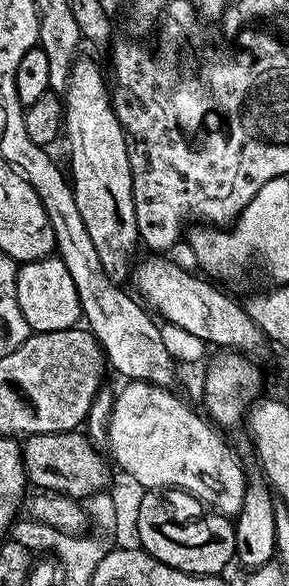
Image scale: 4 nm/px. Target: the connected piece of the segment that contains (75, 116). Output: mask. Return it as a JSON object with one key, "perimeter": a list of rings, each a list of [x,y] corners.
{"perimeter":[[[78,58],[71,68],[71,78],[64,93],[65,131],[64,136],[70,146],[70,183],[72,193],[78,202],[78,214],[82,214],[82,222],[86,226],[86,234],[90,234],[90,242],[94,242],[94,250],[98,250],[98,258],[102,258],[102,270],[112,281],[124,282],[129,279],[134,268],[132,251],[138,248],[136,215],[134,214],[134,198],[132,197],[132,171],[130,170],[128,143],[124,130],[118,122],[113,110],[111,89],[99,66],[88,58]]]}

